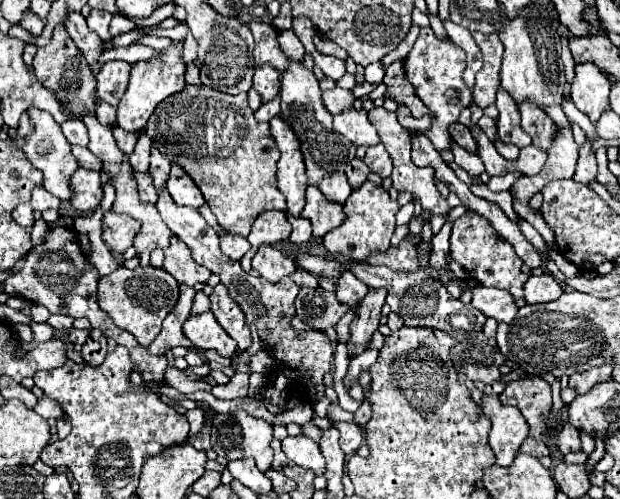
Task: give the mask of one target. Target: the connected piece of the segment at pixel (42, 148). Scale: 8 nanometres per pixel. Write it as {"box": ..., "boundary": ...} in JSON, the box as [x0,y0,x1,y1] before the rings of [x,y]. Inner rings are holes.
{"box":[22,107,78,201],"boundary":[[[30,107],[28,109],[28,117],[34,123],[34,131],[26,135],[26,143],[24,143],[22,151],[26,153],[28,161],[36,169],[40,169],[44,173],[44,189],[50,191],[52,195],[60,197],[62,201],[70,201],[70,197],[74,195],[70,191],[70,187],[68,187],[70,185],[70,175],[78,169],[78,163],[76,163],[76,159],[74,159],[74,155],[70,151],[70,143],[66,141],[66,137],[60,131],[60,125],[52,119],[50,113],[40,111],[36,107]]]}

